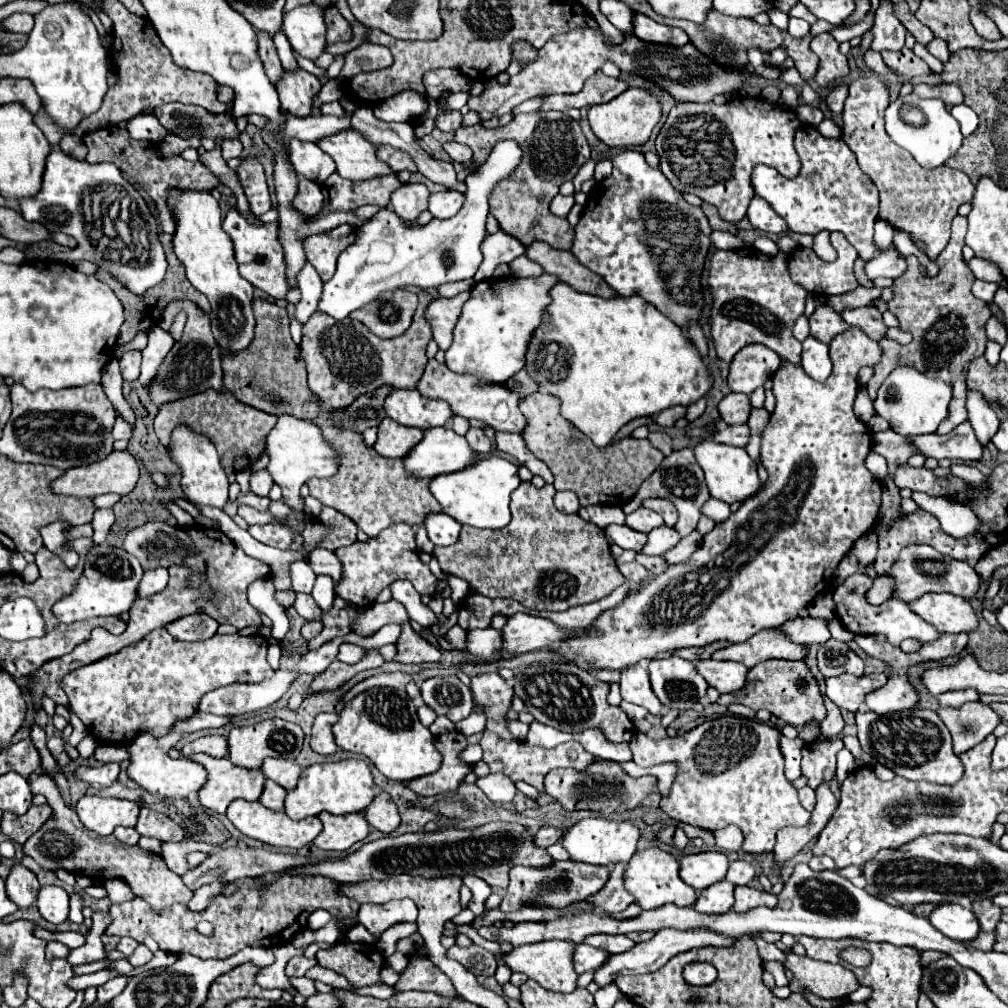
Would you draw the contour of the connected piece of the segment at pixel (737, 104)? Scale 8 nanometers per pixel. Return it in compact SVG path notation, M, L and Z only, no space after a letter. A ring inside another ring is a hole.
M740 96L728 100L724 104L714 102L678 102L670 114L666 124L662 126L656 138L656 152L660 158L660 170L670 180L670 184L682 194L696 194L704 202L718 208L718 214L724 222L740 222L746 216L750 200L756 196L752 188L752 170L758 164L766 164L776 168L786 178L796 178L800 172L800 158L794 148L794 134L800 128L800 120L794 110L782 108L776 102L766 102L762 98Z

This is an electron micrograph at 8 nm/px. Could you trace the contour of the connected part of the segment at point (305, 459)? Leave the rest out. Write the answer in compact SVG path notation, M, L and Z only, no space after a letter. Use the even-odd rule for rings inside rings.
M280 416L276 426L272 428L268 440L266 440L266 452L270 454L270 464L268 472L272 474L274 482L284 488L282 500L286 506L302 512L304 510L304 500L300 496L302 484L306 484L310 478L320 476L320 478L330 478L338 472L340 458L338 452L324 440L322 430L310 422L310 420L298 420L294 416Z

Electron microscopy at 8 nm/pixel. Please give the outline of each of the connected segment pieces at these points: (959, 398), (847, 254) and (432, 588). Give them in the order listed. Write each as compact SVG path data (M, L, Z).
M956 216L952 222L952 238L950 244L942 250L936 264L940 266L940 274L934 278L918 274L918 260L914 256L908 256L908 270L904 276L896 278L892 284L892 300L888 302L888 310L900 320L900 328L912 332L914 340L908 346L900 346L890 338L882 338L882 358L874 366L874 376L868 382L868 394L874 400L880 384L886 380L886 376L898 368L898 366L912 366L920 372L924 372L930 378L940 378L948 386L952 386L954 396L948 408L946 420L936 430L938 434L952 432L958 424L966 420L966 368L970 360L984 354L986 348L986 332L984 324L990 318L988 304L984 300L978 300L970 292L970 284L974 284L974 278L970 274L970 268L966 260L962 258L964 248L964 236L966 236L966 218Z
M832 232L830 234L830 240L832 240L832 246L836 248L838 252L838 258L834 262L824 262L820 260L812 248L796 248L790 256L788 256L788 270L790 270L790 278L798 284L802 284L810 294L816 294L816 296L834 296L834 294L844 294L844 292L852 292L858 288L858 282L852 274L852 266L854 266L854 260L858 258L858 252L854 250L854 246L838 232Z
M392 524L390 528L382 530L380 536L368 540L366 544L354 542L354 546L350 548L338 548L336 556L344 566L344 576L334 590L336 596L344 598L352 606L372 604L378 596L378 586L390 586L394 580L410 580L420 594L432 596L436 592L436 584L446 578L446 574L442 578L436 578L420 560L414 542L414 530L408 524Z

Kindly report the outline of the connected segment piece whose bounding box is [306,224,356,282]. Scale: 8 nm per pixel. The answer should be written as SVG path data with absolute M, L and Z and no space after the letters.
M348 224L324 232L322 236L310 236L310 240L306 240L308 262L316 268L322 282L334 276L340 252L346 250L350 244L354 244L354 240L356 240L356 228L350 228Z

